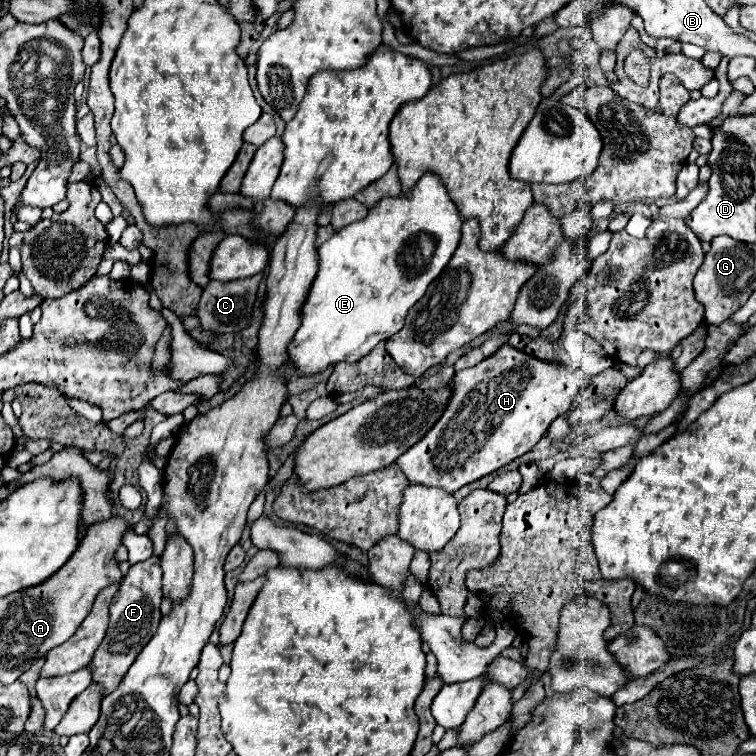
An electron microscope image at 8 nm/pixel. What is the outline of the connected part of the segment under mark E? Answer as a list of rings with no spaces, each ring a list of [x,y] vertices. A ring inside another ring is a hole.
[[[425,172],[407,194],[383,196],[377,206],[369,208],[365,218],[335,232],[319,246],[319,272],[303,306],[301,328],[289,346],[291,360],[297,364],[299,372],[315,374],[341,360],[357,362],[381,340],[389,340],[397,330],[401,330],[409,308],[441,274],[461,240],[463,216],[457,212],[459,210],[449,198],[441,178],[435,172]]]

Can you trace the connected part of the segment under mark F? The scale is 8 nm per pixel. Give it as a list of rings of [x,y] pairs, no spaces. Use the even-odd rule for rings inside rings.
[[[151,556],[143,562],[137,562],[129,568],[129,572],[121,580],[121,590],[111,602],[109,614],[111,622],[107,628],[107,636],[97,648],[93,660],[91,660],[91,670],[93,670],[93,682],[99,682],[105,688],[105,694],[113,692],[119,682],[123,680],[125,672],[129,666],[135,662],[137,654],[147,646],[149,638],[153,638],[159,620],[161,620],[161,564],[159,556]]]

